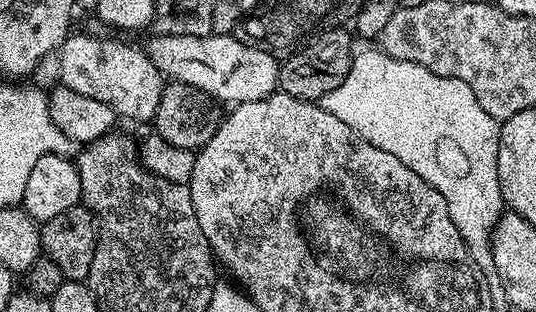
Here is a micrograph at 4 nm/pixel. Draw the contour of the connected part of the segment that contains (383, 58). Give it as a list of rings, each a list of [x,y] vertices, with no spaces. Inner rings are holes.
[[[380,49],[373,50],[359,50],[355,54],[353,61],[350,62],[348,77],[344,77],[344,81],[340,81],[340,85],[336,85],[336,89],[332,89],[332,93],[328,93],[320,100],[320,106],[328,113],[332,113],[332,117],[340,117],[340,121],[344,121],[344,125],[348,125],[360,137],[364,137],[364,141],[376,145],[376,149],[384,149],[384,153],[392,153],[392,157],[404,161],[404,165],[408,165],[408,169],[412,169],[412,173],[416,173],[424,181],[428,181],[428,185],[432,185],[436,189],[436,193],[440,193],[440,197],[444,197],[444,201],[448,205],[448,213],[452,217],[452,225],[456,225],[456,229],[460,229],[460,237],[464,237],[466,247],[470,250],[470,257],[474,266],[478,268],[483,276],[493,276],[495,274],[494,258],[492,257],[490,241],[495,236],[494,226],[497,225],[500,217],[504,213],[504,204],[502,202],[502,194],[500,193],[500,181],[498,180],[499,120],[494,119],[488,113],[484,113],[484,109],[480,109],[480,105],[476,101],[476,93],[472,93],[472,89],[464,81],[440,77],[420,65],[409,63],[408,61],[400,61],[396,57],[384,54]]]

